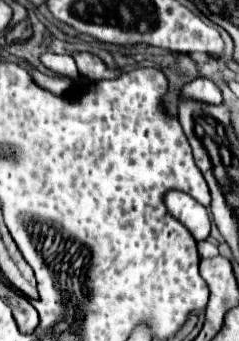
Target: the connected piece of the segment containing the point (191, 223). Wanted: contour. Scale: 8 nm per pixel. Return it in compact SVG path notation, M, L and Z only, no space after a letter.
M171 190L166 193L164 202L171 216L177 218L195 240L207 240L211 232L211 220L207 208L184 192Z

